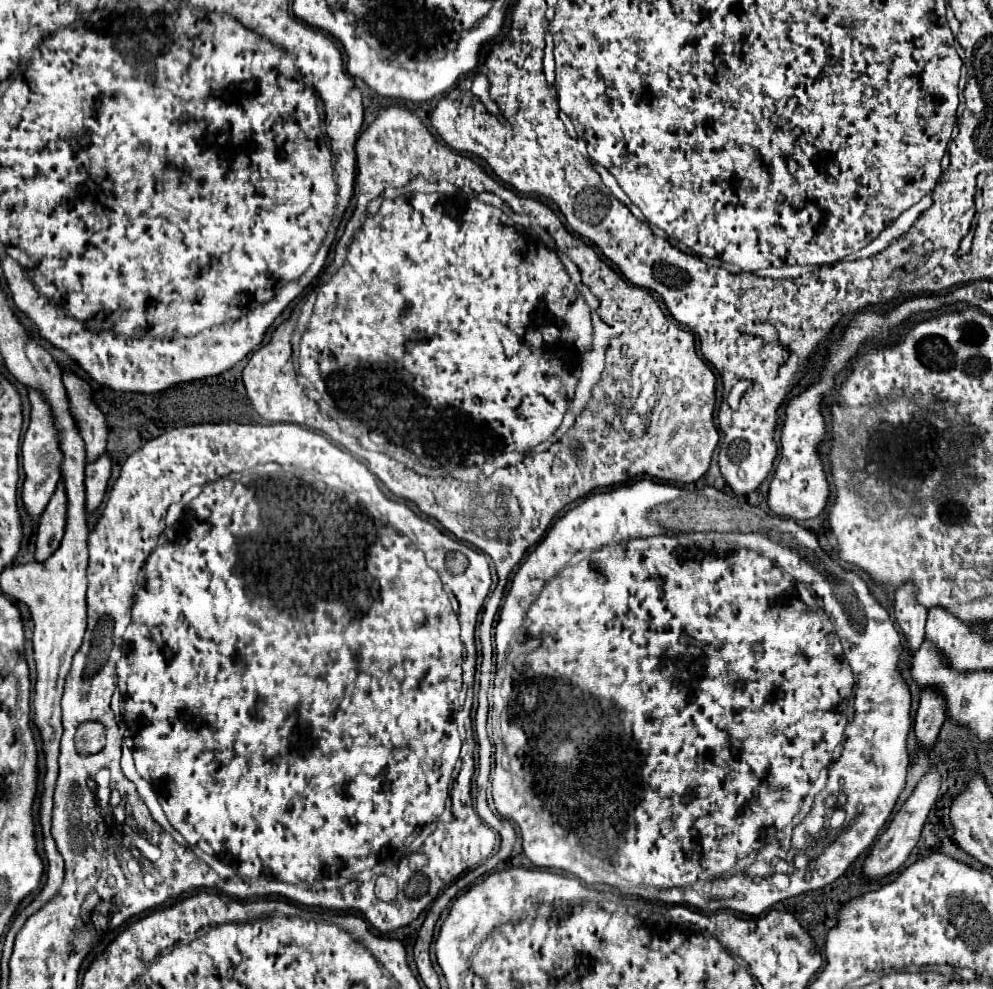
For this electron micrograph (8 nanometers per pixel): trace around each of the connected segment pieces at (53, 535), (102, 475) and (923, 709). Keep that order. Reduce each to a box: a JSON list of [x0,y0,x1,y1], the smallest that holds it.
[[35,482,67,560],[85,452,113,512],[915,690,945,750]]

